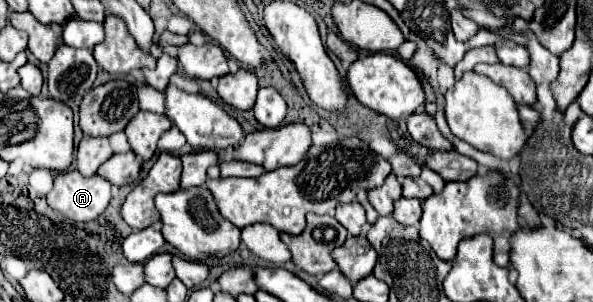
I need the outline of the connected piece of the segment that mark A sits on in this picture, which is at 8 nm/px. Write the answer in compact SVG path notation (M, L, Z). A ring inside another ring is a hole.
M77 170L55 176L47 204L73 222L89 222L105 212L111 200L111 182L99 174L83 178Z

